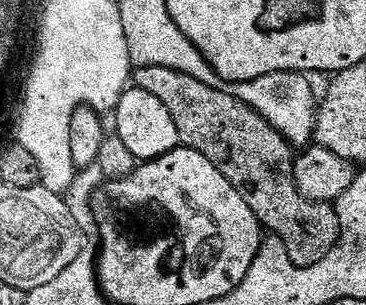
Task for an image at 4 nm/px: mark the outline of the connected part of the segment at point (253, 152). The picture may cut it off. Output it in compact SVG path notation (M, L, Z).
M166 66L137 67L134 72L135 87L146 90L146 94L154 94L166 110L170 110L170 118L174 118L174 126L178 126L180 144L186 148L193 148L202 153L236 188L239 188L242 198L246 198L246 206L254 210L260 220L261 229L276 236L286 246L286 254L290 262L297 268L314 266L334 250L340 241L340 219L335 207L322 200L311 200L302 195L296 185L294 170L294 148L270 124L270 122L242 103L231 91L223 92L223 87L208 86L205 82L192 78L190 74L179 73L178 70L167 69Z

